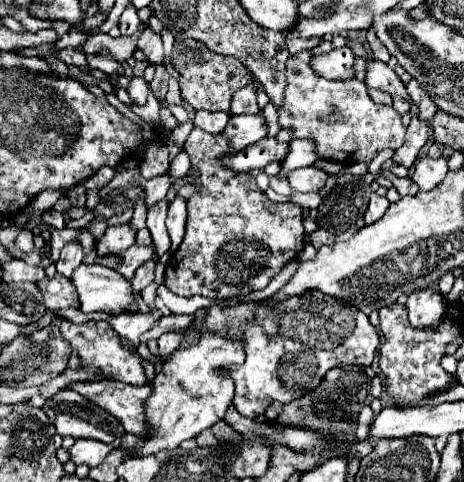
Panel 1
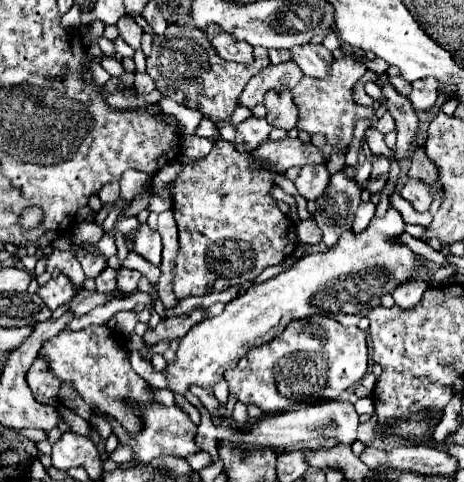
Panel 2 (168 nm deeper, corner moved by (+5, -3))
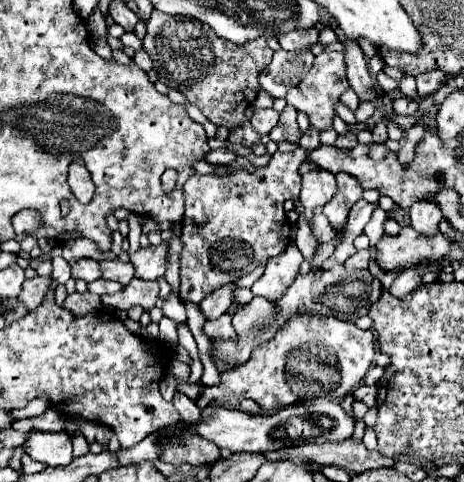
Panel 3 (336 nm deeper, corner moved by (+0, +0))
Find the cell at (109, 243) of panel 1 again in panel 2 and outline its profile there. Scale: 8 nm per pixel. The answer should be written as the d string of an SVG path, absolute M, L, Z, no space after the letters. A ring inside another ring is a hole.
M76 252L76 258L82 264L86 278L96 278L102 274L102 268L106 268L104 256L92 256L90 252Z

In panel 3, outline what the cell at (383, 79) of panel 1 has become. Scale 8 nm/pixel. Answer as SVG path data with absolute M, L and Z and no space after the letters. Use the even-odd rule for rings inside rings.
M395 97L393 99L393 109L397 115L405 115L405 117L411 117L417 113L419 109L419 103L415 99L407 99L407 97Z

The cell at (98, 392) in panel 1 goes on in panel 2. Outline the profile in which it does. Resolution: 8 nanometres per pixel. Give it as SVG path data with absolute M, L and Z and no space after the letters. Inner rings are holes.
M148 404L148 410L142 412L142 418L144 418L144 428L134 438L130 438L118 422L114 422L112 418L108 418L110 424L112 424L112 428L114 428L114 434L118 438L118 446L132 446L132 450L136 452L136 460L140 464L148 464L150 460L154 460L158 456L186 458L188 454L200 452L200 448L194 442L196 440L196 426L176 406L168 408L168 406L162 406L162 404Z

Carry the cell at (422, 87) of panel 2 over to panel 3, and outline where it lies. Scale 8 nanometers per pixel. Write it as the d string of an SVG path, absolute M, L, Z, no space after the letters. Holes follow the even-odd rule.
M431 71L431 73L421 73L417 77L417 91L419 97L425 99L429 95L433 95L435 91L441 89L441 85L445 83L445 75L441 71Z

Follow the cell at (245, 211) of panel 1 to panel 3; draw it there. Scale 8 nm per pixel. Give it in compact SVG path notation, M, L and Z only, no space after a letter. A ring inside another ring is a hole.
M297 149L297 151L293 151L293 153L281 153L281 151L277 151L277 153L271 155L271 159L269 159L267 165L255 167L253 173L249 173L245 167L237 165L237 167L229 167L227 173L215 173L215 171L213 171L213 173L209 173L209 175L193 175L193 177L189 177L189 179L185 181L185 185L183 185L183 193L185 193L185 215L183 215L183 221L181 221L181 225L183 225L183 231L181 231L181 241L183 241L183 253L181 253L181 297L183 297L185 301L191 301L191 303L203 301L203 299L205 299L207 295L211 295L215 289L219 289L219 287L223 287L223 285L229 285L229 283L235 281L237 277L243 277L243 275L251 273L255 267L265 265L271 257L277 257L279 253L283 253L283 251L287 249L287 245L289 245L289 241L291 241L291 227L293 227L293 225L289 223L289 219L287 219L287 215L285 215L283 201L287 201L287 199L297 199L297 197L299 197L299 189L301 189L299 165L305 161L303 153L307 153L307 151L305 151L305 149Z

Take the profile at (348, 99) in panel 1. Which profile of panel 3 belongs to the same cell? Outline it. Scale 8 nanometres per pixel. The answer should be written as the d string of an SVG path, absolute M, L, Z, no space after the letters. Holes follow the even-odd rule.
M325 51L321 55L315 57L311 71L307 73L307 77L291 87L291 91L287 93L287 105L293 105L297 111L303 111L309 115L309 121L313 127L317 127L319 131L331 129L333 127L333 117L337 117L335 105L339 103L339 97L347 91L349 81L347 81L347 65L345 65L345 53L343 51Z

